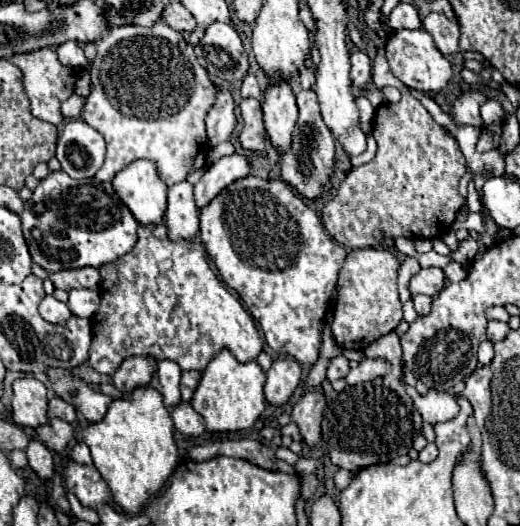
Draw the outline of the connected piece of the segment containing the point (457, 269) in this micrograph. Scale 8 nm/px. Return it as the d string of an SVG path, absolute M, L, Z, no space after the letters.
M454 261L447 264L443 270L446 274L446 277L453 283L460 282L467 275L466 266Z

